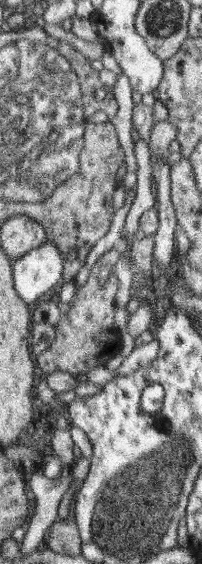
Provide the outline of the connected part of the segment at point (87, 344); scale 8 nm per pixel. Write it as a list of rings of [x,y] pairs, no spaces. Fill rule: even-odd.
[[[112,248],[104,253],[90,270],[88,280],[84,286],[79,287],[71,301],[71,309],[64,313],[55,325],[56,338],[46,350],[38,354],[37,362],[45,374],[62,370],[70,374],[86,374],[90,369],[105,365],[122,349],[122,340],[114,321],[116,291],[118,291],[118,278],[114,265],[121,257],[120,249]],[[108,265],[112,267],[112,274],[105,283],[102,283],[100,269]]]

